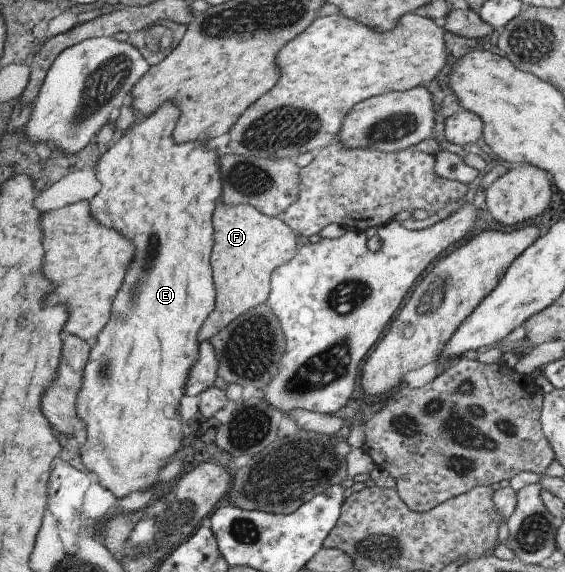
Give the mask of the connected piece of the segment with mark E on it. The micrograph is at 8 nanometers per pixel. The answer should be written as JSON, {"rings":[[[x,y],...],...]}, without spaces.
{"rings":[[[166,101],[166,104],[162,104],[154,114],[137,121],[136,126],[132,126],[98,160],[96,178],[98,178],[101,188],[98,194],[89,201],[90,214],[98,224],[102,224],[102,226],[106,226],[110,230],[116,230],[122,236],[128,236],[136,244],[134,262],[132,262],[132,266],[128,270],[128,276],[126,276],[120,292],[116,294],[116,300],[114,300],[114,306],[112,306],[112,310],[114,310],[112,320],[100,332],[98,342],[96,344],[91,343],[88,364],[84,368],[82,386],[80,386],[80,392],[78,392],[76,400],[77,415],[80,420],[84,420],[87,433],[86,443],[77,446],[77,453],[80,454],[84,467],[89,472],[92,472],[91,475],[98,477],[98,484],[102,488],[106,488],[106,490],[112,490],[116,498],[128,496],[134,490],[148,490],[158,480],[158,470],[162,468],[162,464],[160,464],[162,458],[172,456],[180,448],[182,426],[180,426],[180,416],[178,416],[176,408],[180,404],[180,398],[184,396],[184,382],[188,378],[188,370],[190,370],[192,362],[196,360],[196,354],[200,358],[198,340],[196,340],[198,330],[204,324],[204,320],[208,318],[208,314],[214,310],[214,296],[216,294],[214,294],[212,268],[210,268],[210,250],[212,250],[212,244],[214,244],[213,212],[216,210],[216,204],[221,201],[220,196],[222,196],[223,191],[220,163],[218,162],[219,156],[216,150],[210,150],[210,148],[188,148],[188,144],[176,144],[172,140],[172,128],[175,128],[179,116],[180,110],[178,110],[178,106]]]}

